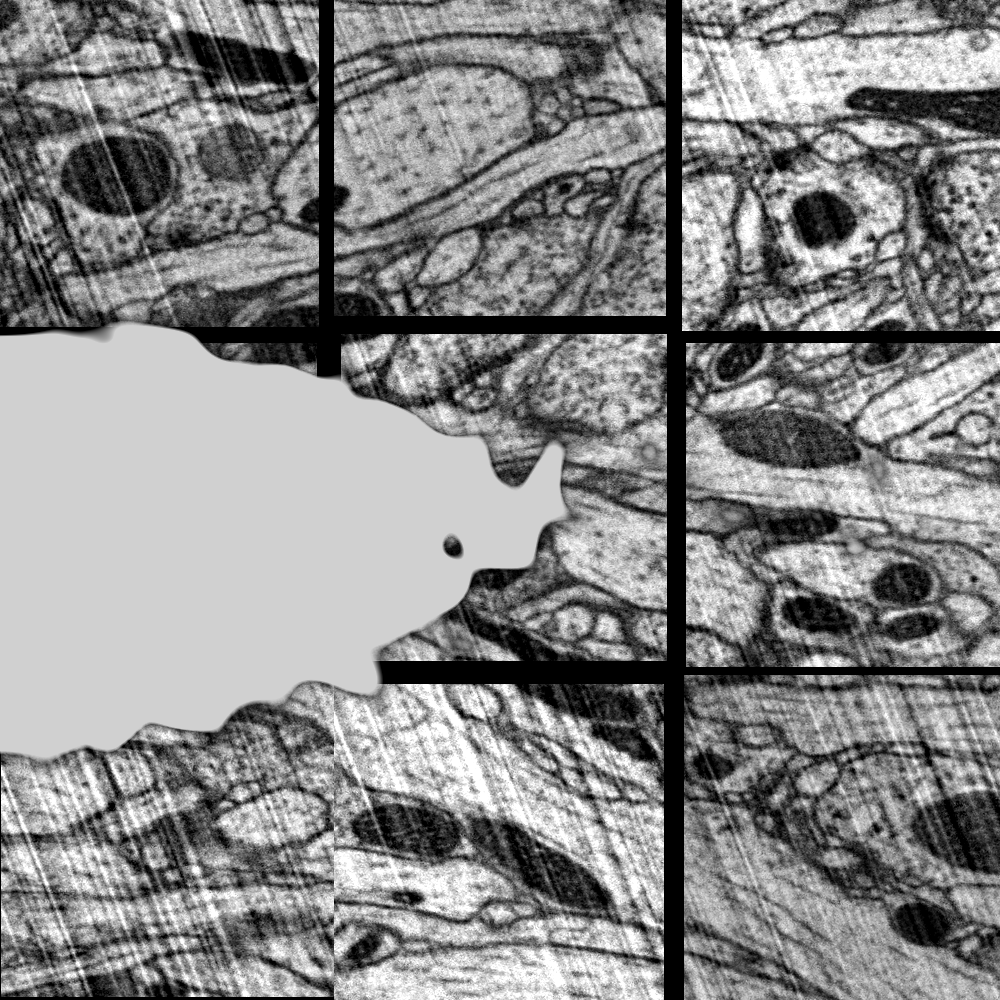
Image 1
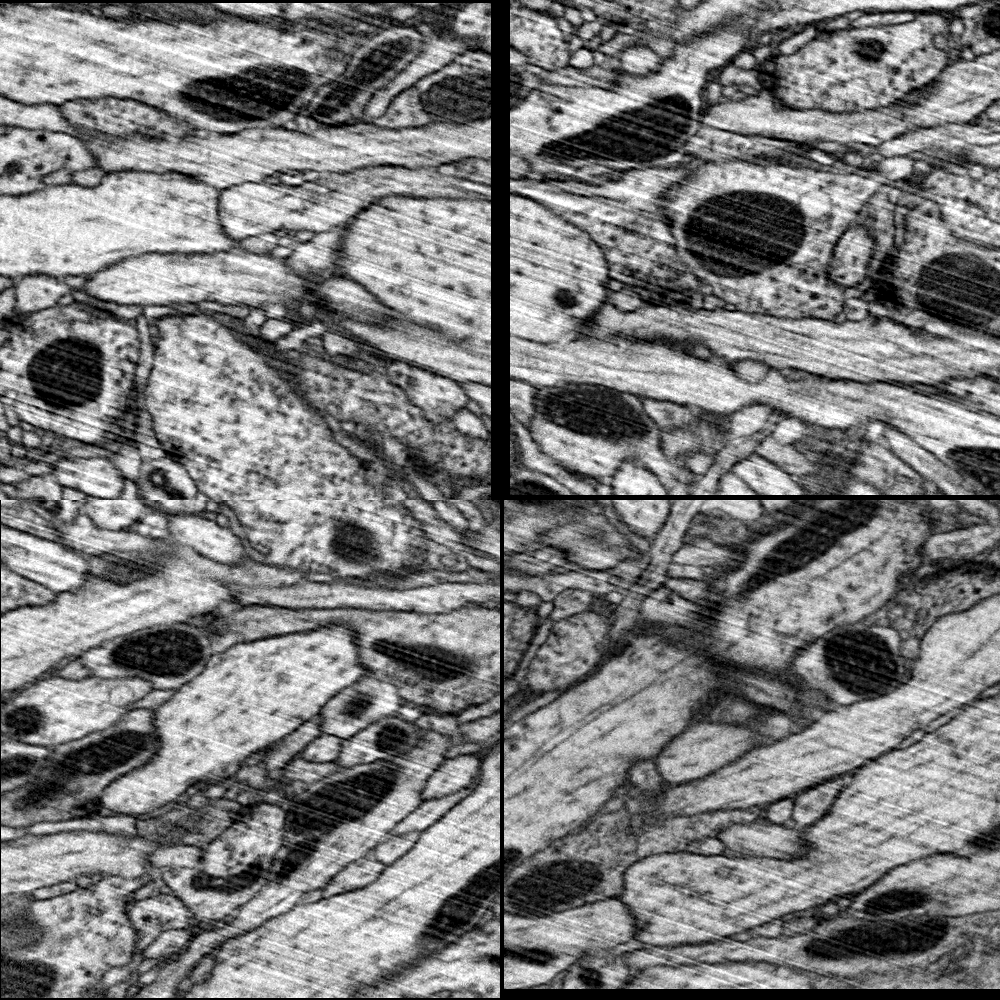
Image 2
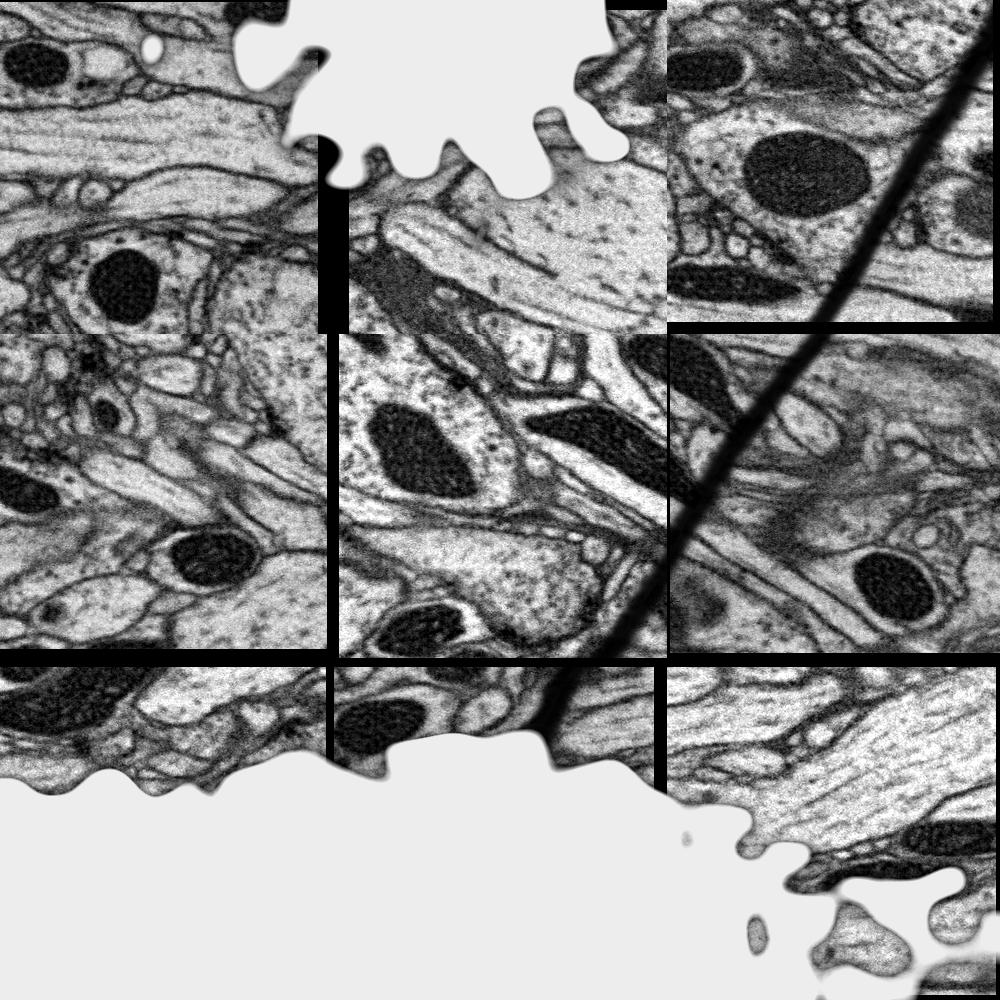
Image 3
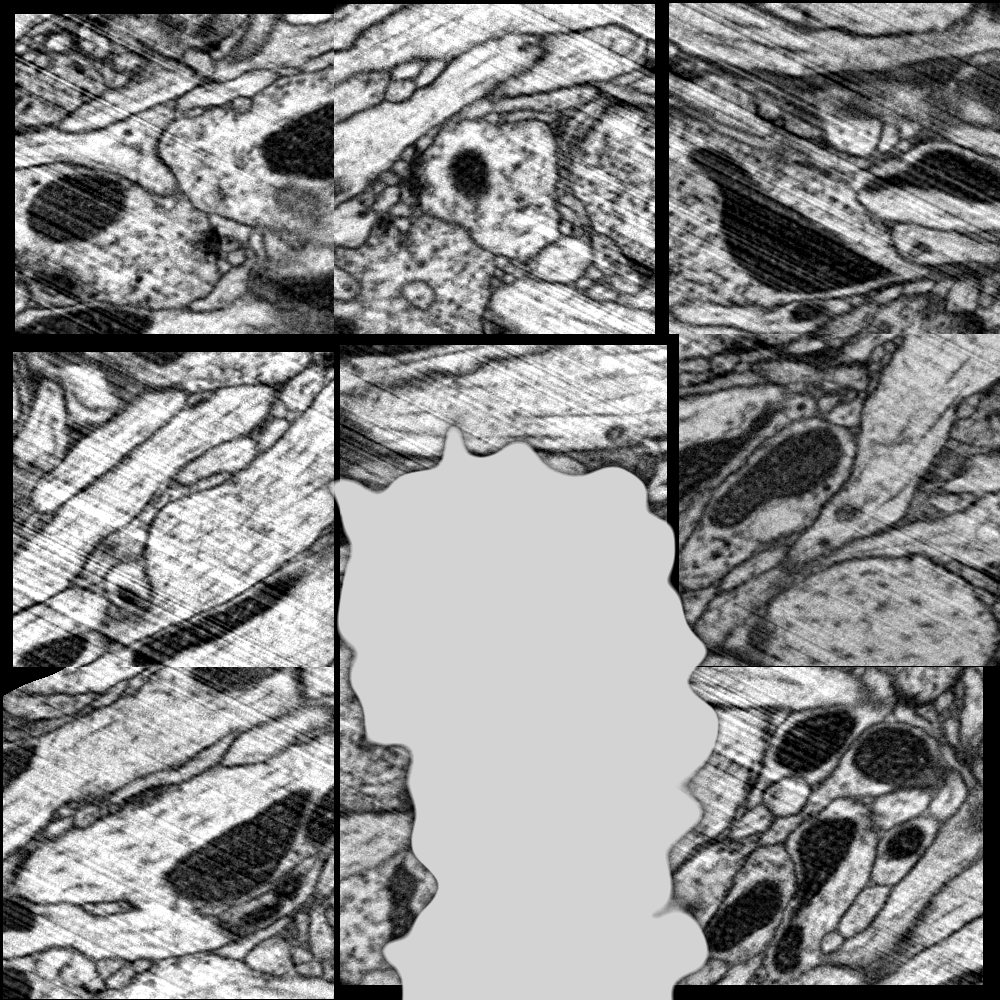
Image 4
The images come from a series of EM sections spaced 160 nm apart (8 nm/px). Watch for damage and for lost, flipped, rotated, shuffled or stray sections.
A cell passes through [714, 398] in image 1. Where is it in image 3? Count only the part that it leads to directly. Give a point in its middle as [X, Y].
[274, 454]

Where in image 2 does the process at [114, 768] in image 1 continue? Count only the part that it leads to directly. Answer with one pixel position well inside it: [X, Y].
[810, 807]

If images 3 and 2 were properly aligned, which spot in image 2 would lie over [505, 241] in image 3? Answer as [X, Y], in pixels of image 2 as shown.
[410, 304]

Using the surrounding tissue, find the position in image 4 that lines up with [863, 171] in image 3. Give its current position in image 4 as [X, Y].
[132, 183]

